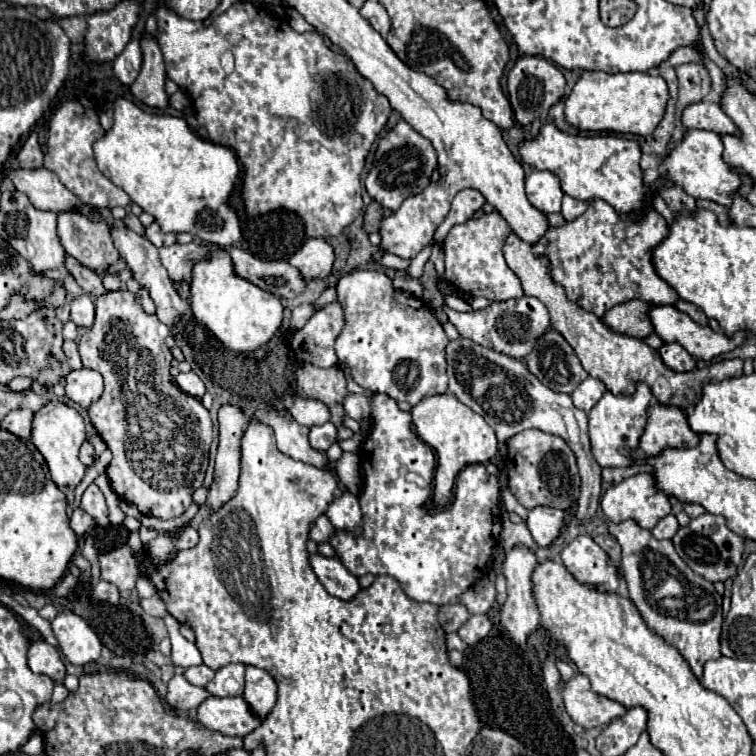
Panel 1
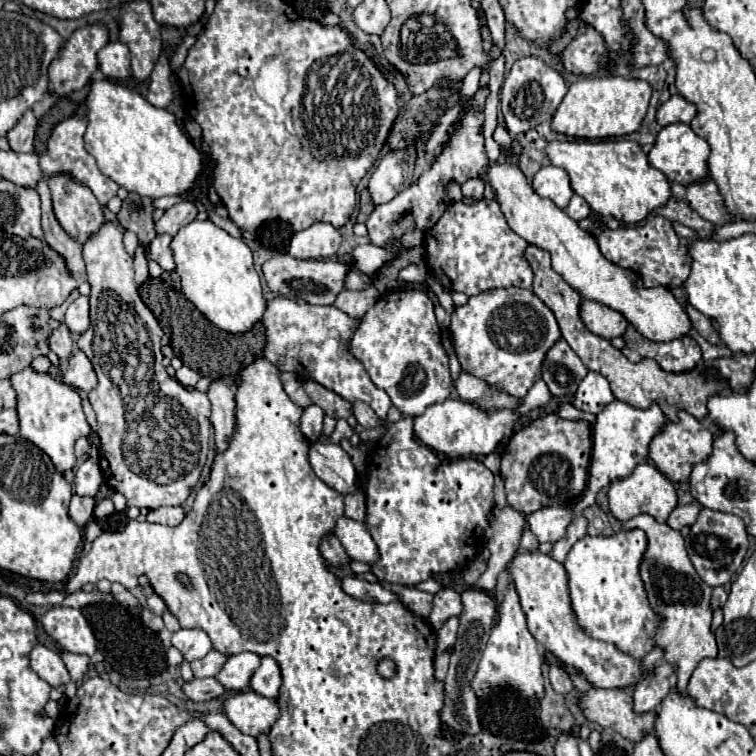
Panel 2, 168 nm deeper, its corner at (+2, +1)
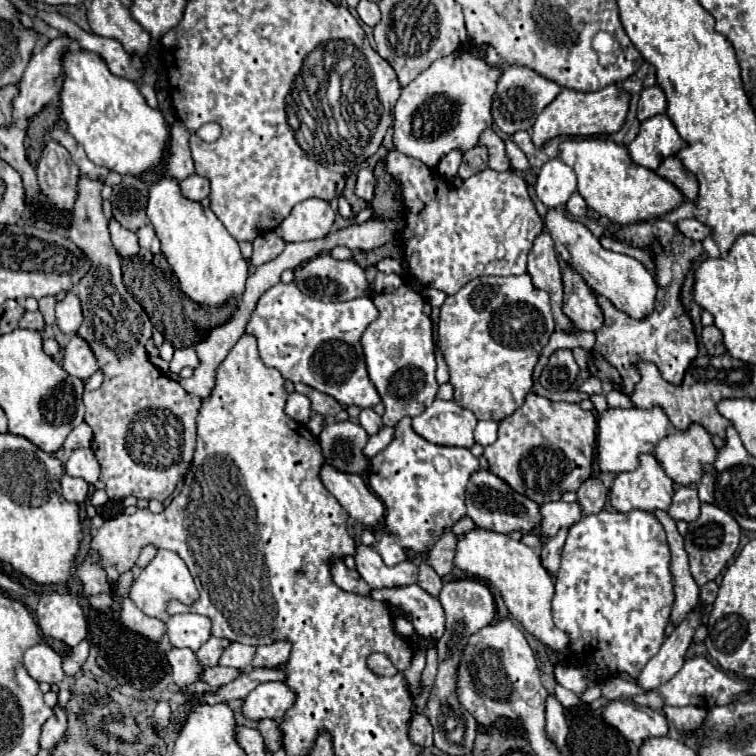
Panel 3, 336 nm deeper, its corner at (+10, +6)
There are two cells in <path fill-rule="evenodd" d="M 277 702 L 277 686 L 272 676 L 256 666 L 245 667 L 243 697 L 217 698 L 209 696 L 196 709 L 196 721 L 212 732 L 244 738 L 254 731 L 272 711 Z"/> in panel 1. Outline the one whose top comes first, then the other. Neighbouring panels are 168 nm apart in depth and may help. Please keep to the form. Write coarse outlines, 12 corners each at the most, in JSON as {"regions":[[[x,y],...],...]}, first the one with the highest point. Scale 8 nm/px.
{"regions":[[[246,666],[243,698],[264,721],[277,702],[276,681]],[[209,696],[197,723],[244,738],[261,723],[243,697]]]}

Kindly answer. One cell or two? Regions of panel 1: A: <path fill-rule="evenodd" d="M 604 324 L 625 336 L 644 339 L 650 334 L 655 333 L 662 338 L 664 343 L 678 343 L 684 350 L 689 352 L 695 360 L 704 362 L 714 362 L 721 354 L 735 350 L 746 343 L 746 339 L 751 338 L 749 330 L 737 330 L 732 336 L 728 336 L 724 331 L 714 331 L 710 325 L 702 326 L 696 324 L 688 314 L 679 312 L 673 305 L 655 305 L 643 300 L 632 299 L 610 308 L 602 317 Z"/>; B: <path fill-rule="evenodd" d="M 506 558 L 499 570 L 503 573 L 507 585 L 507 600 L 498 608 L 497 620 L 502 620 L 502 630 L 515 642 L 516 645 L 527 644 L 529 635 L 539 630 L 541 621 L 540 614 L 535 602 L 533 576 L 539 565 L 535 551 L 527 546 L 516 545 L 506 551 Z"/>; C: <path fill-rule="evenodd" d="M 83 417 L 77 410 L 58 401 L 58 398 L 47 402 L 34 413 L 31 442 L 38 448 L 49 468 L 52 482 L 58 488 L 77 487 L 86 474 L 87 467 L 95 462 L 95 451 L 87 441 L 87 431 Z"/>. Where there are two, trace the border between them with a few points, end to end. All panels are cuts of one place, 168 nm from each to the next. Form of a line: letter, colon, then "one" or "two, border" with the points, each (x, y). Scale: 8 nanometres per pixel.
A: two, border (655, 305), (648, 313), (654, 332)
B: one
C: two, border (86, 441), (78, 450), (78, 459), (86, 467)

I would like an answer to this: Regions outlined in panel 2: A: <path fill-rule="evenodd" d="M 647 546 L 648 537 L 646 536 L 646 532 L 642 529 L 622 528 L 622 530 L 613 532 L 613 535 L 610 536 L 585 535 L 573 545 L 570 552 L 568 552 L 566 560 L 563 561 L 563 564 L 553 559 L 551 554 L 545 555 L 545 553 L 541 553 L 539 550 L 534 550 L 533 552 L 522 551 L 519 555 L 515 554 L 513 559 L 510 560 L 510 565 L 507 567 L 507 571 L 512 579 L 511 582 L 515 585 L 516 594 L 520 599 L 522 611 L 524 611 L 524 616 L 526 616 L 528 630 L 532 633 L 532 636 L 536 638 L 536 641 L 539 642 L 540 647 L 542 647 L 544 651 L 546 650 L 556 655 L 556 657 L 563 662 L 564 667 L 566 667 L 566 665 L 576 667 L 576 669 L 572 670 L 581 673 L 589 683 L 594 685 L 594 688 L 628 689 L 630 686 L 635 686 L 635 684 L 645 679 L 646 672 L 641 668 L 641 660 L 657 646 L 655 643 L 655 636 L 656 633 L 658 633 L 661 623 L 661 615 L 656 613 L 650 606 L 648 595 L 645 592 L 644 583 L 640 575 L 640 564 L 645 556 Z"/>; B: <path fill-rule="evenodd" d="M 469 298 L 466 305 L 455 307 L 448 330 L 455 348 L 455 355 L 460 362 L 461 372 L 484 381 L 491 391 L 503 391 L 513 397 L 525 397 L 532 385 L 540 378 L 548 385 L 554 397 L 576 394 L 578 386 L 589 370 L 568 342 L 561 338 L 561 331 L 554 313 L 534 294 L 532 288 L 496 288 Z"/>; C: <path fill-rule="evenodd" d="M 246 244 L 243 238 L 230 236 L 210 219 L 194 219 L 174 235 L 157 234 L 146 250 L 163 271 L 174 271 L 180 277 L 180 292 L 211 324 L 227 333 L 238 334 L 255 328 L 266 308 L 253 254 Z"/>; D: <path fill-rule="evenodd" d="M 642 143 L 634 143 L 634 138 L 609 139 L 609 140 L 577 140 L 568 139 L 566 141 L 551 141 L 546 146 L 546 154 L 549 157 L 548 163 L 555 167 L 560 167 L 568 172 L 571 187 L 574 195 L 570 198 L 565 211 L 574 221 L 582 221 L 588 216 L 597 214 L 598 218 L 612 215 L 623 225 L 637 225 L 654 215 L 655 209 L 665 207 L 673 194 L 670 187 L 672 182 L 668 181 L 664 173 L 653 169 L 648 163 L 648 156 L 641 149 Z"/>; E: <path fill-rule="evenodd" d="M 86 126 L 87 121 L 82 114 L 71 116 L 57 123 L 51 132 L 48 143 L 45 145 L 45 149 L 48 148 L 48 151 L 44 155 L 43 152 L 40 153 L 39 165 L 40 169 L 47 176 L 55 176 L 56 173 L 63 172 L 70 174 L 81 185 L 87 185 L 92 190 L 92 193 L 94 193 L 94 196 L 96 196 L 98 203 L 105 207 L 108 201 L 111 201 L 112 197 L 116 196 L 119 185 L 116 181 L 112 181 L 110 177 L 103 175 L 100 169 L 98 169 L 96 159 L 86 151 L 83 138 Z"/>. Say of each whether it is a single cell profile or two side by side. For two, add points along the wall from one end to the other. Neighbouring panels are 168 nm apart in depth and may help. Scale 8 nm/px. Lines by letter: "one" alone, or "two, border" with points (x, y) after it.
A: two, border (563, 564), (567, 576), (569, 603), (575, 623), (594, 638), (611, 643), (640, 661)
B: two, border (561, 338), (545, 354), (540, 365), (541, 377)
C: two, border (173, 235), (169, 242), (169, 248), (173, 256), (174, 270)
D: two, border (575, 194), (578, 194), (585, 201), (593, 213)
E: one

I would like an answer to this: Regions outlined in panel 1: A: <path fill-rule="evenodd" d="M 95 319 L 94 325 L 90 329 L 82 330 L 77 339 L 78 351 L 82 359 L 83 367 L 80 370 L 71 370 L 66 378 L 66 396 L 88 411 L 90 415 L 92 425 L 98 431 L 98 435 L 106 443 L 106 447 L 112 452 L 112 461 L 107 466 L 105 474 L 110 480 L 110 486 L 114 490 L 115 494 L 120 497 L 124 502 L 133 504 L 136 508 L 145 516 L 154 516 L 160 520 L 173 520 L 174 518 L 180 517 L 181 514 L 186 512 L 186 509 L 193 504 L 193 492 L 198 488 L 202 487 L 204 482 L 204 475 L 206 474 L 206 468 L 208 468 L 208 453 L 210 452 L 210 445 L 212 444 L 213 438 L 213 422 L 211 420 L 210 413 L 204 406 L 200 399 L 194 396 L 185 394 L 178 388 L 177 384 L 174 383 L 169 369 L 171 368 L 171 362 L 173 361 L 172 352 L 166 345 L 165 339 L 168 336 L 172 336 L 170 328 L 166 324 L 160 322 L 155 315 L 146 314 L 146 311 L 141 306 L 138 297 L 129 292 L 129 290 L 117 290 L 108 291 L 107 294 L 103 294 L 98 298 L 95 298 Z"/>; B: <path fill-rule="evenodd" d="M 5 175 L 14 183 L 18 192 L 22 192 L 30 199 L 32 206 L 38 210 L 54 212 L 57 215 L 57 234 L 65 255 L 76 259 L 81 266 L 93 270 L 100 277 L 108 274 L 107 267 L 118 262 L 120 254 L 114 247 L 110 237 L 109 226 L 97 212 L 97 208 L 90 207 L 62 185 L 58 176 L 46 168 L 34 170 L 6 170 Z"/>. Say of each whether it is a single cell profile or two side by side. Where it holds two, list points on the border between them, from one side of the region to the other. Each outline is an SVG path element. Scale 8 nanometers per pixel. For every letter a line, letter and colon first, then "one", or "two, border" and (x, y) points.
A: two, border (82, 367), (94, 369), (103, 380), (101, 395), (89, 407), (88, 411)
B: two, border (97, 212), (84, 214), (80, 211), (70, 210), (56, 214)

